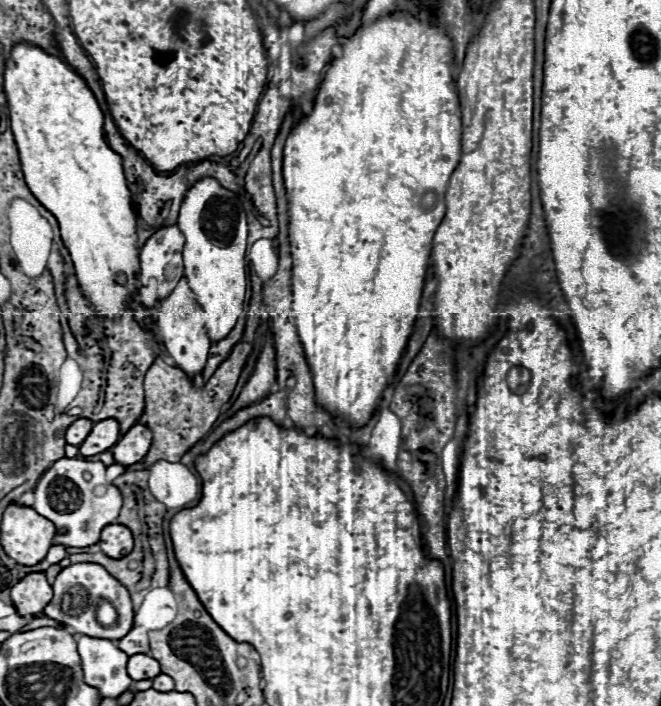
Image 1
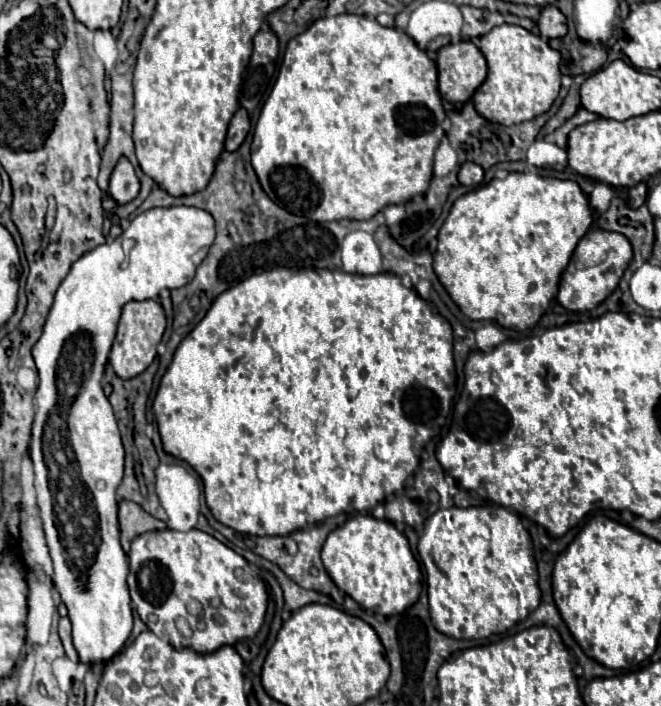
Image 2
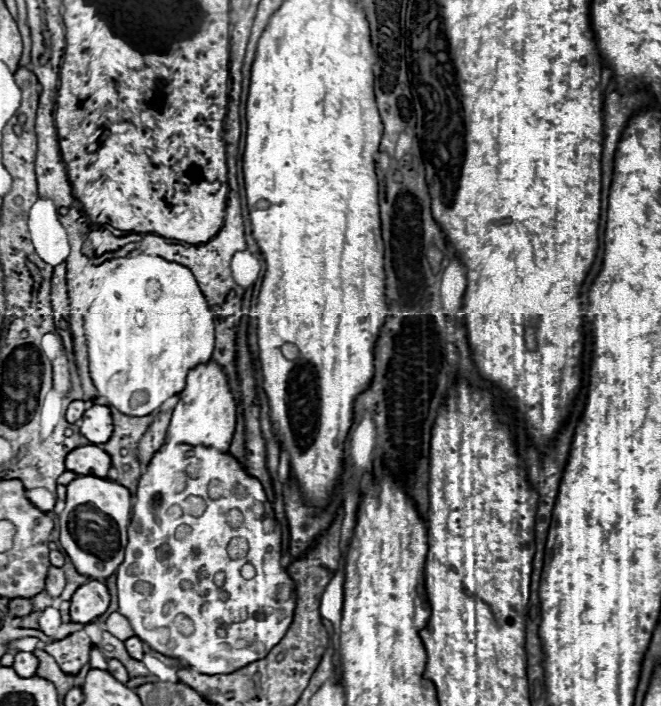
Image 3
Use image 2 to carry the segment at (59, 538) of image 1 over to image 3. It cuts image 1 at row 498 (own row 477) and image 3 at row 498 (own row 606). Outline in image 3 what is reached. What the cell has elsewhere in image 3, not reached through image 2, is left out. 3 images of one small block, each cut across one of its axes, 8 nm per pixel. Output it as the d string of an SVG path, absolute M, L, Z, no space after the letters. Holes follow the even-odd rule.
M78 476L68 484L66 508L60 514L60 542L82 576L106 580L116 574L118 564L124 560L122 548L126 548L128 540L126 528L130 524L130 508L132 496L118 482L96 476Z

